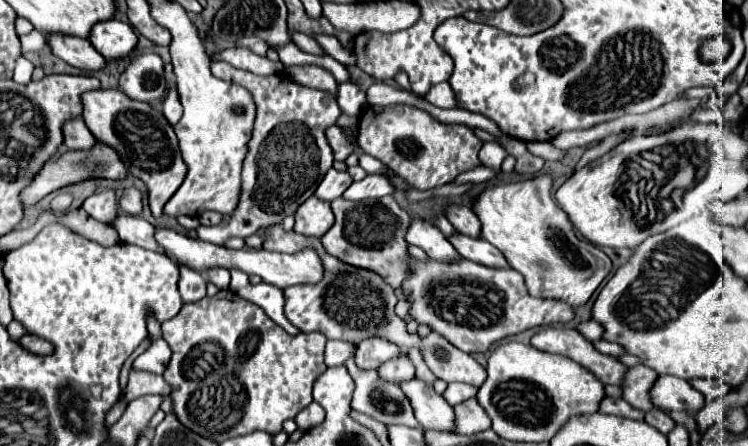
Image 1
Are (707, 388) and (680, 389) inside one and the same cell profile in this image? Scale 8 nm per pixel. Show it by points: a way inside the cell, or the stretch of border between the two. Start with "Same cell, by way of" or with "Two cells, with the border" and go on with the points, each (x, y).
Two cells, with the border (689, 381), (689, 384), (697, 392), (700, 392), (700, 395), (703, 395), (706, 403)

